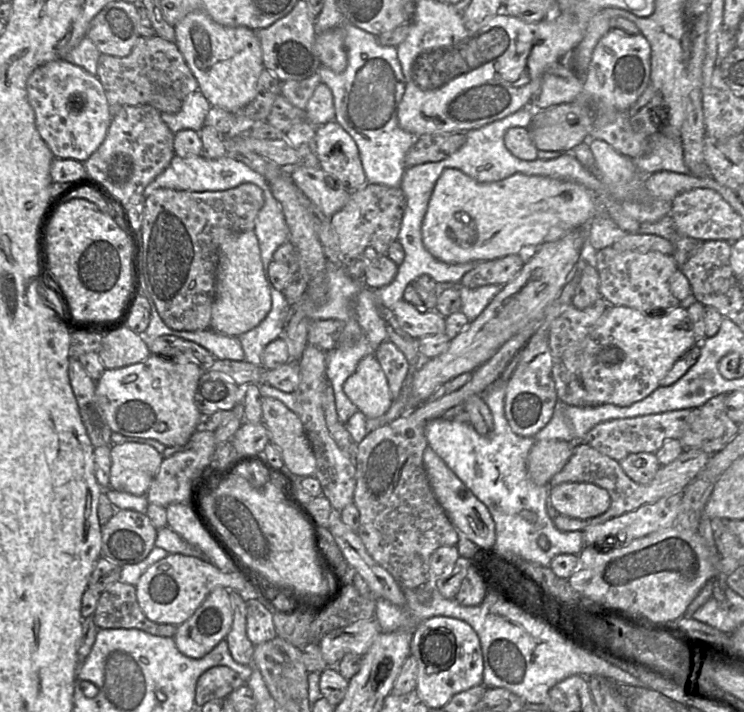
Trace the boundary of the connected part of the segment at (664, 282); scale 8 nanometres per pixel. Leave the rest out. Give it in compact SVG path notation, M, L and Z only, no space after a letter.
M612 246L591 254L599 274L599 292L610 305L625 306L647 314L670 310L680 301L670 291L669 279L679 269L672 255L657 251L618 251Z

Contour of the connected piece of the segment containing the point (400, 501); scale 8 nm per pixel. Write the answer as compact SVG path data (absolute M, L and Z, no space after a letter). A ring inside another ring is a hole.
M581 258L575 264L570 278L542 314L529 322L491 359L477 368L464 386L438 400L427 400L408 415L402 415L391 423L368 433L359 443L355 459L354 493L354 503L360 515L357 534L368 554L394 578L402 590L418 589L425 583L434 586L435 579L431 579L429 572L430 555L439 547L456 546L458 542L457 530L437 502L424 470L423 453L428 446L426 425L437 418L452 419L458 413L465 411L468 397L481 395L498 379L534 334L543 333L543 336L548 338L549 327L553 320L572 303L582 266L586 261L587 259Z

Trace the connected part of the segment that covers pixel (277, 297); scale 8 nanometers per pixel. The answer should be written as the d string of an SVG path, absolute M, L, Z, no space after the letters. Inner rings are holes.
M265 274L265 277L273 292L271 293L272 308L258 326L239 336L245 361L254 365L261 365L261 355L265 347L283 336L289 315L291 315L291 306L284 294L274 288L269 274Z

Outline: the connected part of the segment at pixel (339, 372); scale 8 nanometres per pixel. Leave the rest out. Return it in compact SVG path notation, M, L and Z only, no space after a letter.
M354 316L344 322L338 346L326 352L326 377L333 388L336 413L343 425L358 411L344 393L344 384L359 362L365 356L373 355L373 348Z

